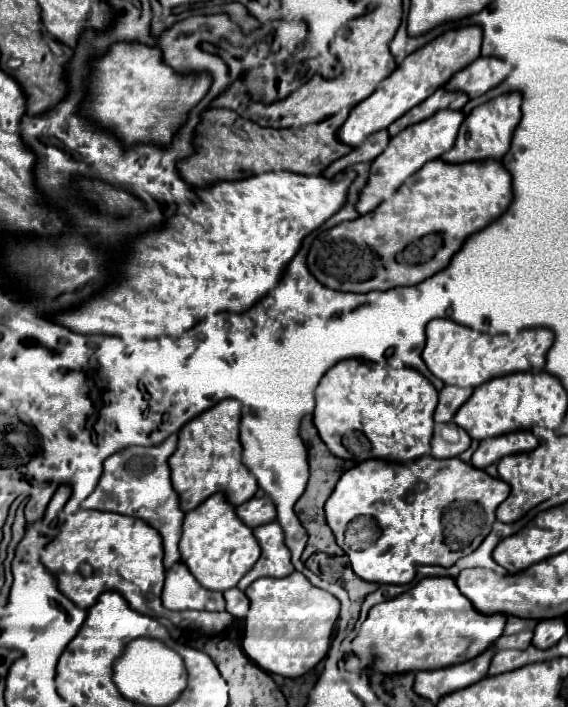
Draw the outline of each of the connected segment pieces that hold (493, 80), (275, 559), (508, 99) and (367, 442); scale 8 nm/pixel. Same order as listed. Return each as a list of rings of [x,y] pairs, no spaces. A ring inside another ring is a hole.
[[[478,58],[446,84],[448,92],[464,92],[468,98],[478,98],[488,90],[496,88],[506,74],[510,74],[512,64],[500,58]]]
[[[270,522],[264,526],[254,528],[254,536],[260,544],[260,558],[254,564],[254,568],[244,574],[244,578],[236,584],[236,588],[246,590],[256,578],[262,576],[272,576],[272,578],[282,578],[294,572],[294,566],[290,562],[290,550],[284,546],[284,534],[278,522]]]
[[[502,94],[470,112],[470,116],[462,122],[462,130],[458,132],[458,140],[452,150],[442,154],[442,160],[448,164],[462,162],[478,162],[478,160],[502,160],[502,156],[510,150],[514,128],[520,122],[520,94]]]
[[[342,360],[324,374],[316,388],[314,426],[328,450],[352,462],[378,458],[412,462],[430,452],[436,388],[412,368],[386,368],[366,360]]]

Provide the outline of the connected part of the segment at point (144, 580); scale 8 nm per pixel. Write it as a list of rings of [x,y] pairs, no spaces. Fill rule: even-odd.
[[[78,510],[64,522],[62,532],[44,548],[40,560],[46,570],[58,578],[58,590],[84,610],[90,608],[102,592],[118,590],[132,610],[150,618],[164,618],[164,606],[160,602],[164,586],[162,538],[140,518]]]

